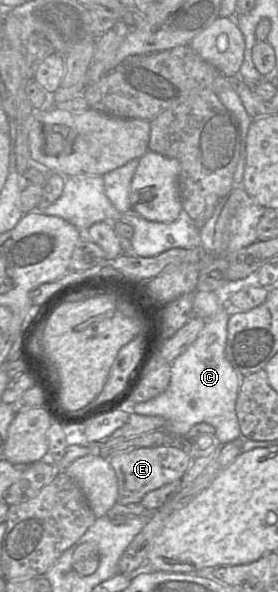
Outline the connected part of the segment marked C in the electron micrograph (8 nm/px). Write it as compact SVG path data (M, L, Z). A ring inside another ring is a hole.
M196 290L194 292L194 297L193 297L193 310L195 313L195 317L198 317L203 320L204 322L204 327L199 333L197 339L177 358L175 359L172 364L171 364L171 380L169 383L168 388L158 395L157 397L146 401L146 402L140 402L135 405L129 406L132 407L132 411L136 414L139 415L147 415L147 416L159 416L162 417L166 420L166 426L164 429L159 429L159 430L166 430L170 434L176 436L176 437L184 437L189 430L196 424L199 423L207 423L215 429L215 439L217 442L221 445L227 444L229 442L233 442L234 440L238 439L240 437L240 427L238 423L238 418L236 415L236 400L237 400L237 395L242 383L242 380L245 376L241 375L239 372L237 372L228 362L225 356L225 347L226 347L226 342L227 342L227 325L228 325L228 319L230 314L232 313L232 310L229 308L229 304L223 303L222 301L219 300L219 298L215 295L214 292L211 291L198 291Z

